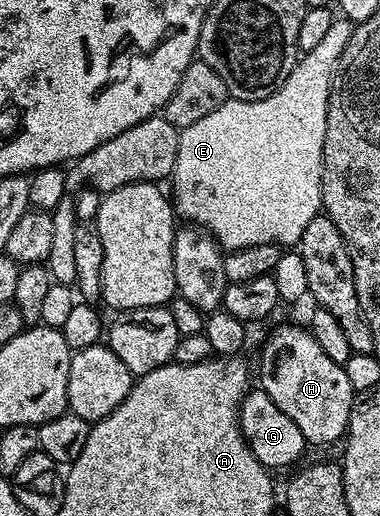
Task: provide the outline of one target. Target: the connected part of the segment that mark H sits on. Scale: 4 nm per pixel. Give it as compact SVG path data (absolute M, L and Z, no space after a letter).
M306 327L279 328L268 338L259 360L257 380L263 383L261 391L269 394L277 407L297 422L297 430L301 430L308 445L331 444L346 437L351 406L357 394L353 386L349 386L349 374L345 374L343 365L333 362L333 358L317 346L317 338L313 338Z

